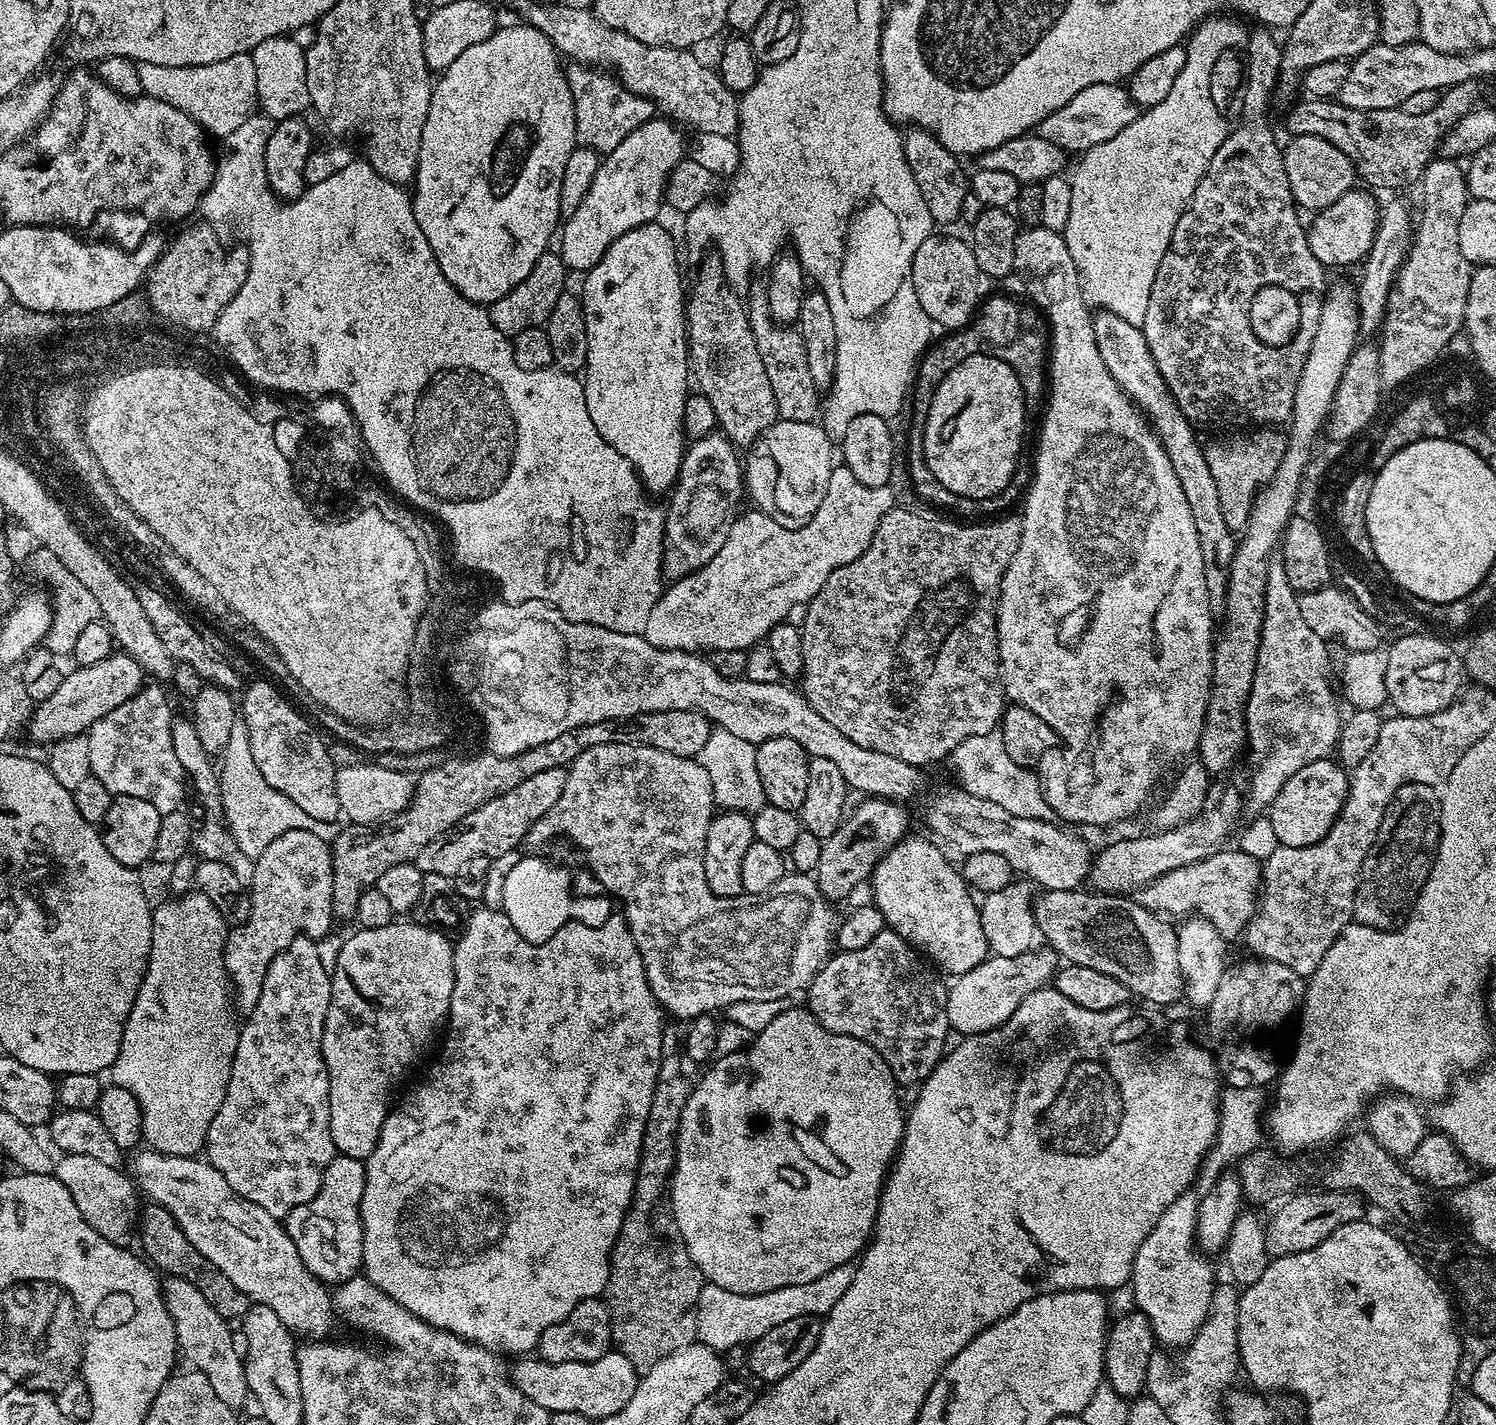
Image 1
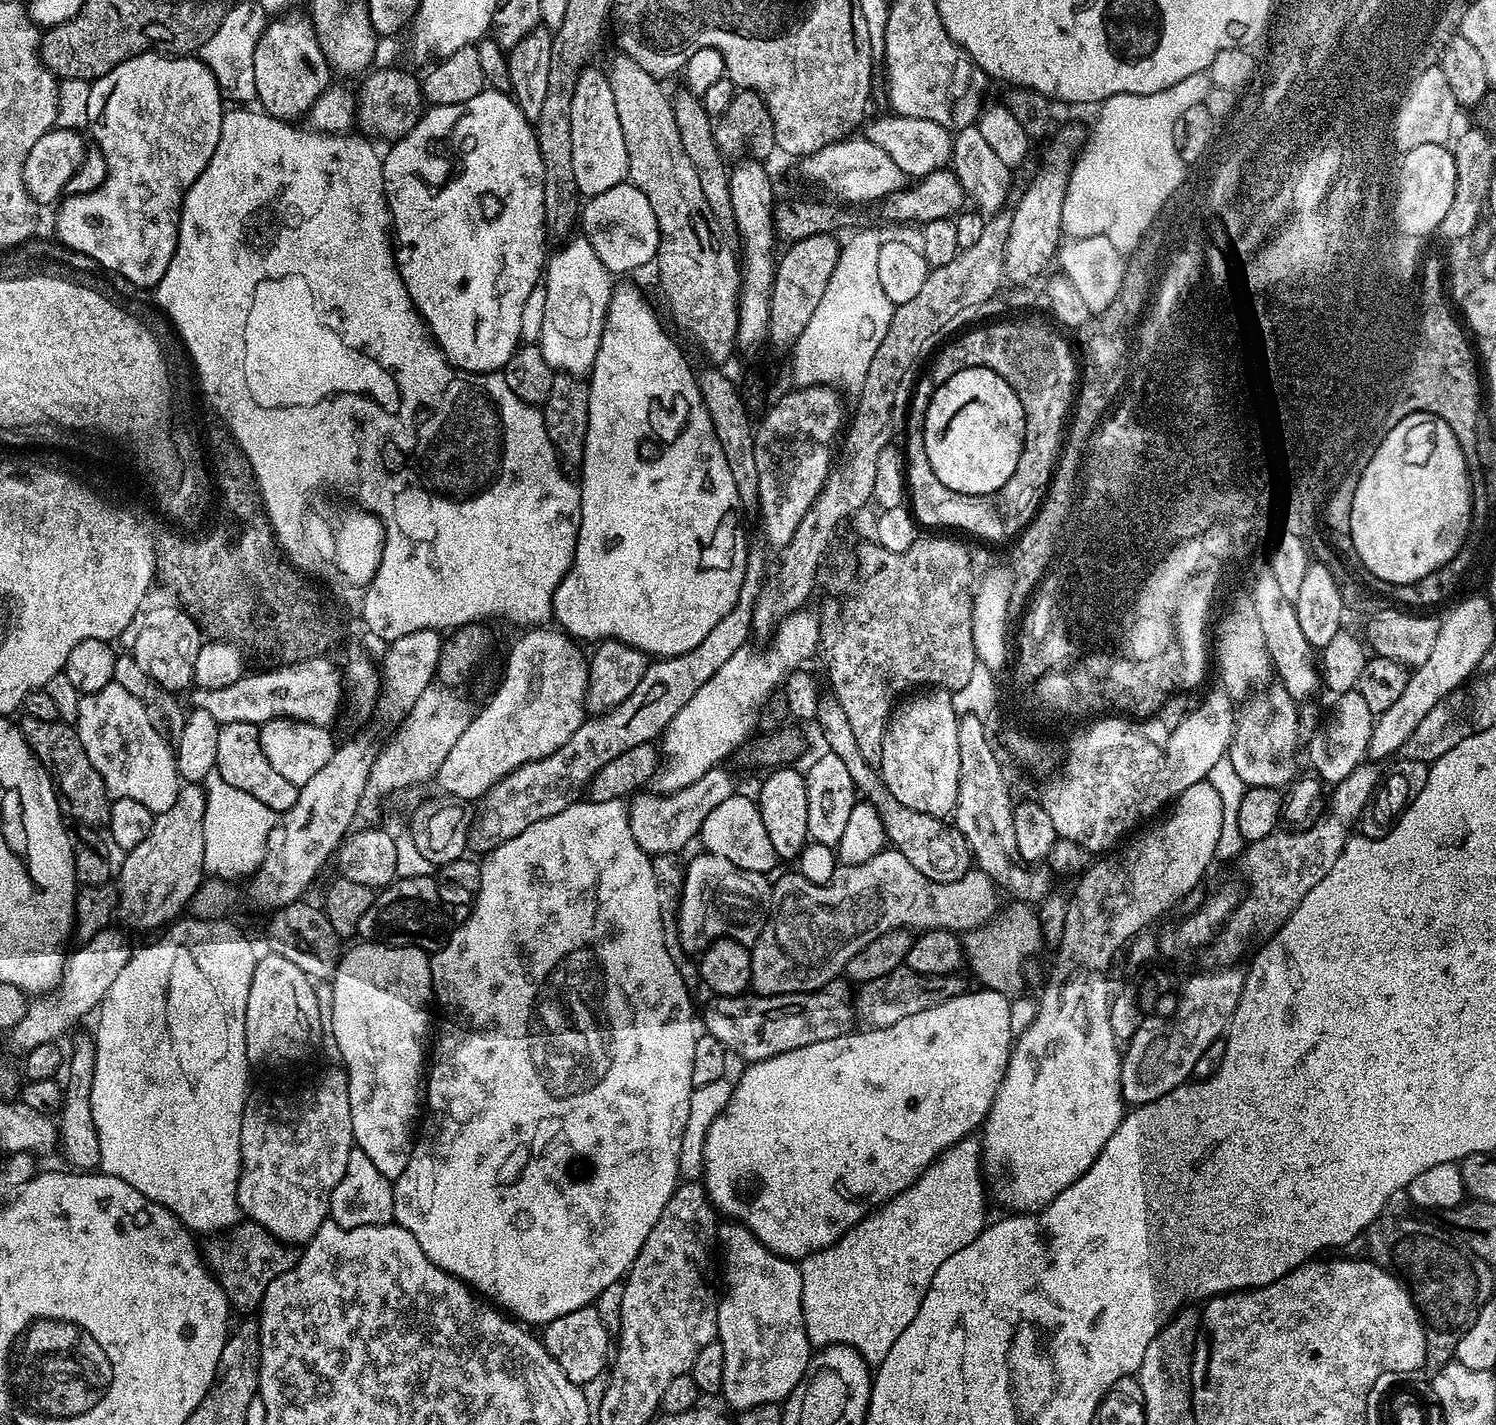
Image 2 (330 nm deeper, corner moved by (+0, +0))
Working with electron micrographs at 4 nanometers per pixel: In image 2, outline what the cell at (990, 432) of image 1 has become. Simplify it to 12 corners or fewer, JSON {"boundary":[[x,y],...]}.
{"boundary":[[994,370],[936,386],[927,457],[958,494],[1005,486],[1024,438]]}

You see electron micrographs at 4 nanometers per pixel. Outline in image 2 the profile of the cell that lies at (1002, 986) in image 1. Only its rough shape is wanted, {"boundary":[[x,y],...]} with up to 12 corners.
{"boundary":[[1012,1000],[749,1063],[717,1213],[799,1262],[983,1125]]}

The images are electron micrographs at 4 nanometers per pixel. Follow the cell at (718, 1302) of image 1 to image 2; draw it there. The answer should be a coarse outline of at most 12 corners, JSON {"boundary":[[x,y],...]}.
{"boundary":[[982,1144],[799,1261],[816,1346],[878,1366],[986,1227]]}

